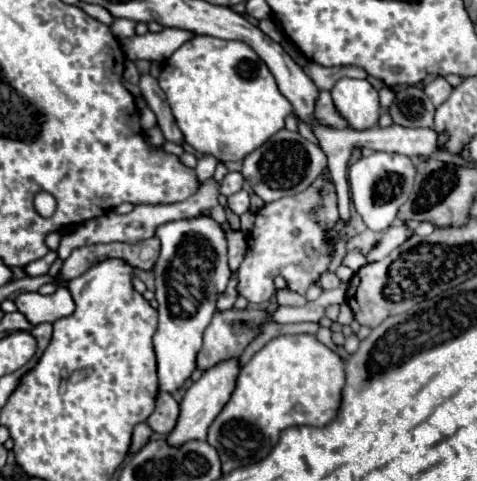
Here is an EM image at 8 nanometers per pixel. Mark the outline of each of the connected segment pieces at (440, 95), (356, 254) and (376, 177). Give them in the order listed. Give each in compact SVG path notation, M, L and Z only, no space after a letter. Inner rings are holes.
M436 77L434 81L430 81L426 87L424 87L428 99L434 103L434 107L438 107L440 103L444 103L448 99L448 95L452 93L452 87L448 85L448 81L444 77Z
M346 251L346 255L344 255L344 259L342 259L342 265L344 267L350 267L352 271L358 271L364 263L368 263L366 261L366 257L360 253L360 251Z
M372 153L372 155L366 155L366 157L360 157L354 165L350 165L350 173L348 173L348 183L350 183L350 195L352 195L352 203L358 211L358 215L364 219L366 227L372 229L372 231L386 231L392 221L396 219L396 213L400 209L400 205L406 203L410 191L412 191L412 183L414 183L414 175L416 175L416 169L410 161L410 157L406 155L400 155L400 153ZM390 173L396 173L404 179L402 183L402 195L400 197L392 197L390 201L386 203L376 203L376 197L374 197L374 189L376 189L376 183L382 181L386 175Z

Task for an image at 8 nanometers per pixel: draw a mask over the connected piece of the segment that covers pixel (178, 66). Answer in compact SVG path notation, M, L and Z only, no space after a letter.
M196 35L176 49L164 63L158 81L186 143L190 143L198 153L214 155L222 163L244 159L274 133L284 129L284 121L292 113L292 105L280 93L270 69L244 41L224 41L210 35Z

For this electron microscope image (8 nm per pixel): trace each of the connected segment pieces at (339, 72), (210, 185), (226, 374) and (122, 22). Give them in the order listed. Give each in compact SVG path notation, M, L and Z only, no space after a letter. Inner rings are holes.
M310 63L304 71L310 75L310 79L316 83L316 87L320 91L332 89L334 83L340 77L354 77L354 79L366 79L368 77L368 73L362 67L356 67L356 65L348 65L348 67L320 67L316 63Z
M208 179L200 185L200 189L180 201L180 203L158 203L158 205L136 205L128 215L118 215L114 211L108 211L104 213L102 217L96 217L96 219L90 219L86 223L80 223L78 225L78 231L74 231L72 235L66 235L62 237L60 241L60 249L58 249L58 257L64 261L68 259L70 253L78 247L84 247L84 245L94 245L94 243L112 243L112 241L124 241L124 243L138 243L142 239L150 239L154 233L156 233L156 227L164 225L164 223L170 223L170 221L178 221L178 219L192 219L196 217L202 209L208 209L212 213L212 219L222 227L222 231L226 233L228 231L228 221L226 221L226 215L224 215L224 209L220 207L218 203L218 193L220 193L220 183L214 181L214 179Z
M226 359L224 363L218 363L216 367L210 367L202 373L202 377L190 385L186 391L182 403L180 403L180 417L174 427L174 431L168 435L170 445L182 445L188 439L206 439L206 431L210 423L216 419L216 415L222 411L224 403L228 403L234 387L236 387L236 375L240 371L240 359Z
M114 19L110 25L110 31L118 41L122 41L122 39L128 39L134 35L134 25L136 23L130 19Z

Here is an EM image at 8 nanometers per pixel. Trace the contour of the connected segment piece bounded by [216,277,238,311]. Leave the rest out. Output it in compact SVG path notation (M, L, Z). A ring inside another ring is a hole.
M232 277L232 279L230 279L230 283L228 283L228 287L226 287L226 291L218 297L216 309L218 309L218 311L232 309L232 305L234 305L236 297L238 297L238 293L236 293L236 277Z

